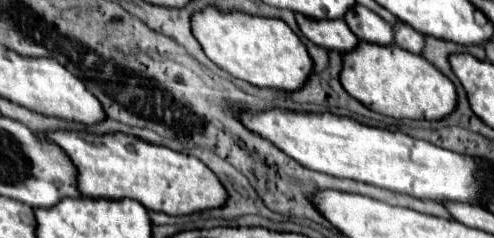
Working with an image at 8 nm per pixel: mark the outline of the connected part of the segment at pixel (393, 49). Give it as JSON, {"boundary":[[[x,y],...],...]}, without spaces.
{"boundary":[[[359,42],[353,52],[343,54],[341,84],[345,90],[363,102],[373,112],[391,118],[411,118],[411,120],[443,120],[457,108],[455,84],[431,62],[419,54],[405,52],[397,44],[379,46],[369,42]]]}

